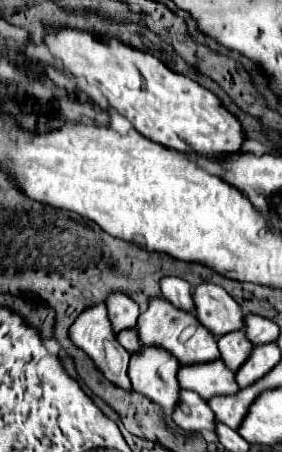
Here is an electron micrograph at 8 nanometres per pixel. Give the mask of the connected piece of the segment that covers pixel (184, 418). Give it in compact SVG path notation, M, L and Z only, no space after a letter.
M180 388L180 400L174 406L170 418L182 428L190 432L200 432L200 430L214 430L214 412L210 412L208 404L190 390Z

